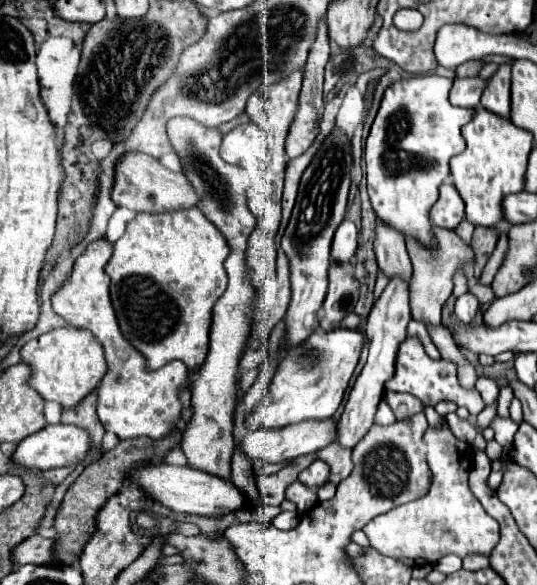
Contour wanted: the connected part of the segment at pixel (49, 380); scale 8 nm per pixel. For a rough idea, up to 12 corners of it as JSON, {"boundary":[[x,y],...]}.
{"boundary":[[63,326],[21,346],[29,384],[73,408],[105,376],[103,348]]}

